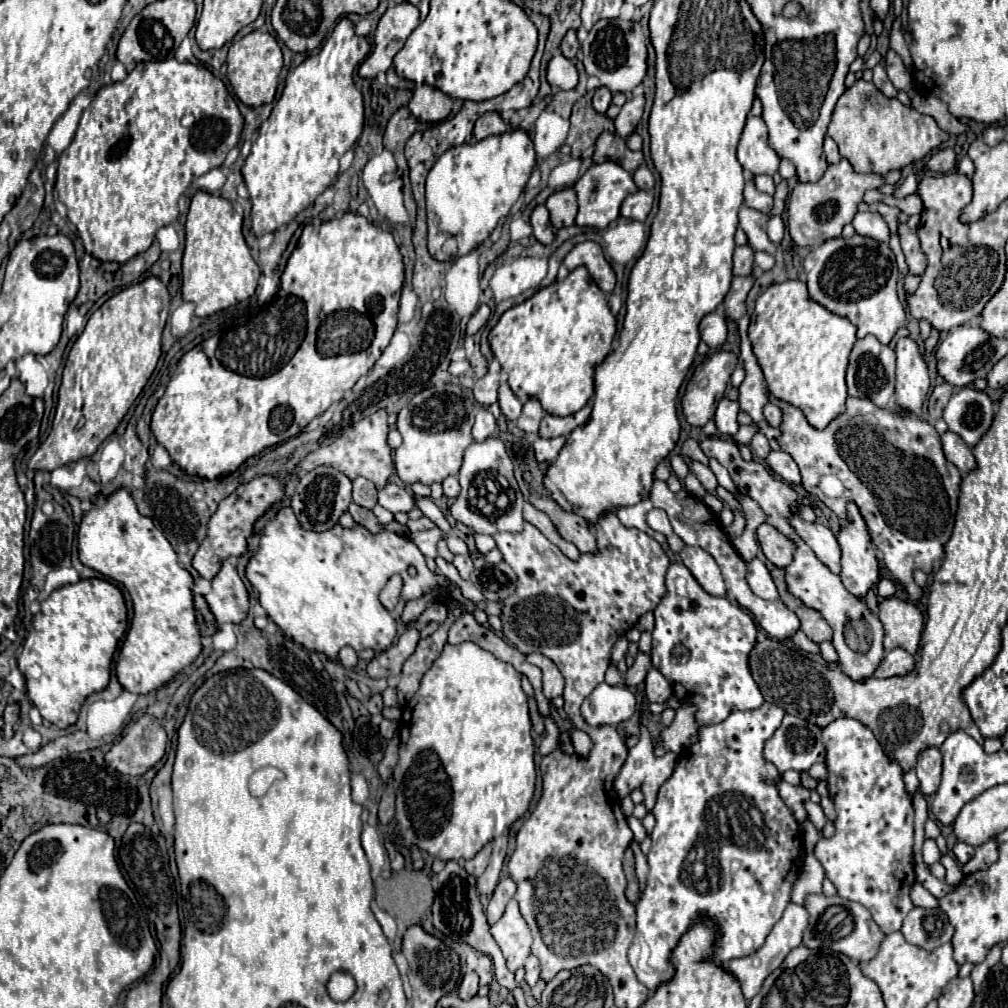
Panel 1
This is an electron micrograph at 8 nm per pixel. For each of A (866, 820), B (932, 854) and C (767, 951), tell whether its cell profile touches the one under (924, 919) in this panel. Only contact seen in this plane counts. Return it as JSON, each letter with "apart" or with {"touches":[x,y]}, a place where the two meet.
{"A":{"touches":[905,917]},"B":"apart","C":"apart"}

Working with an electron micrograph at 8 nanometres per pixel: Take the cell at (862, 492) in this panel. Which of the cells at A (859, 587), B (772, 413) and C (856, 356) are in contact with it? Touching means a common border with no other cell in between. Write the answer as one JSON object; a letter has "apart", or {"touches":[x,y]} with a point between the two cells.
{"A":{"touches":[863,518]},"B":{"touches":[779,408]},"C":{"touches":[865,398]}}

